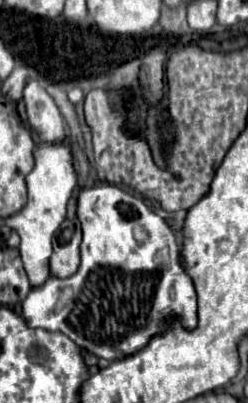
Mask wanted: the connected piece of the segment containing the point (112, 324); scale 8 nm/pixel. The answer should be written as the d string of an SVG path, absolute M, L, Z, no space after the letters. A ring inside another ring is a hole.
M97 185L79 191L77 217L83 229L81 271L65 279L49 275L43 285L31 287L21 305L21 313L27 319L29 327L61 331L81 349L107 361L135 355L137 351L147 347L155 335L161 335L175 319L179 319L179 323L187 331L193 331L197 327L195 285L181 263L181 247L175 239L175 233L163 217L149 209L141 197L127 193L117 185ZM135 227L141 227L145 231L145 241L137 241Z

